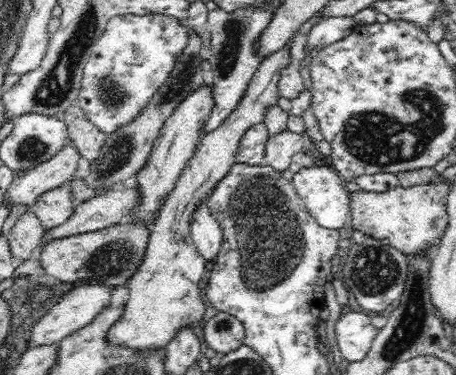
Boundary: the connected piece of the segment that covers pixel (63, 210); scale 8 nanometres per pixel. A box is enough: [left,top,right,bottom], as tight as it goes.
[31,186,74,231]

